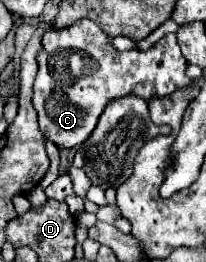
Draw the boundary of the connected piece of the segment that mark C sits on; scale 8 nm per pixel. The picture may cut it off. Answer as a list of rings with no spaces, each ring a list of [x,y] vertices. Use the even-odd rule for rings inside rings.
[[[80,19],[72,27],[48,29],[42,37],[44,51],[38,55],[38,75],[32,87],[32,103],[38,111],[40,131],[62,149],[82,145],[94,131],[108,101],[136,95],[142,99],[168,97],[176,89],[186,89],[186,63],[176,43],[176,35],[164,35],[148,51],[116,51],[112,39],[90,19]]]

